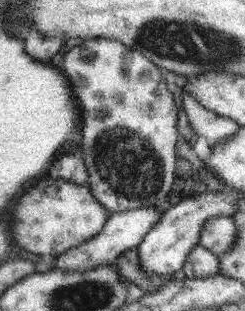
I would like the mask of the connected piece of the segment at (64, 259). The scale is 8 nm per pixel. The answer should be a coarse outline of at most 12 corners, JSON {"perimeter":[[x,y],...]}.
{"perimeter":[[164,210],[111,213],[98,235],[55,255],[55,268],[114,264]]}

